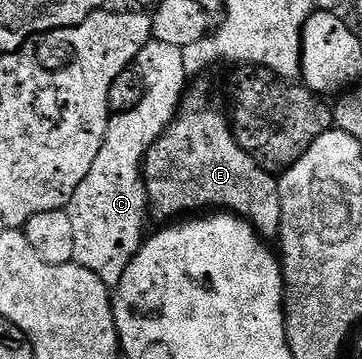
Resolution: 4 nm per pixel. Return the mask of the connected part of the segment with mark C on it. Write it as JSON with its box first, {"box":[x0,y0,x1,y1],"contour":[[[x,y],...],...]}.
{"box":[68,39,188,287],"contour":[[[152,39],[140,51],[136,68],[146,84],[146,94],[132,111],[111,116],[108,131],[104,135],[104,147],[100,147],[100,155],[96,155],[96,163],[92,163],[92,171],[88,171],[88,179],[84,179],[80,187],[76,187],[76,195],[72,195],[68,206],[76,246],[73,264],[88,267],[88,271],[98,275],[104,284],[111,287],[118,286],[124,271],[128,271],[128,263],[132,263],[132,259],[137,255],[147,232],[148,202],[144,180],[146,156],[160,139],[160,135],[165,133],[166,126],[174,120],[188,89],[184,55],[180,47],[171,47],[169,43],[160,43]]]}

